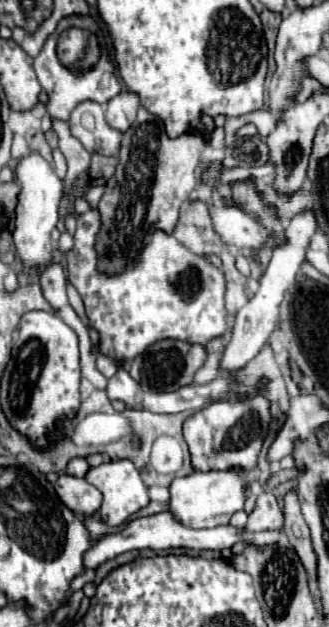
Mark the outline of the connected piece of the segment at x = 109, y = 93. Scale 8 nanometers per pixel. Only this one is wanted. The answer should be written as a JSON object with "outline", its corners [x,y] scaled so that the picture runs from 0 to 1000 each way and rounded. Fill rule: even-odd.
{"outline":[[[213,26],[213,29],[195,29],[195,32],[176,38],[170,51],[140,64],[140,70],[134,70],[134,77],[122,80],[122,86],[103,93],[103,112],[109,112],[109,118],[116,118],[116,131],[122,131],[122,137],[134,140],[134,147],[152,153],[152,156],[146,156],[146,166],[140,166],[146,182],[152,182],[158,188],[176,188],[176,191],[207,191],[213,182],[219,182],[219,175],[225,175],[237,166],[261,163],[261,159],[322,166],[328,159],[340,159],[353,150],[371,147],[365,124],[353,121],[347,108],[334,105],[334,99],[328,99],[316,89],[310,89],[280,108],[267,108],[267,112],[255,112],[255,115],[237,115],[237,118],[225,118],[207,105],[195,105],[195,102],[176,96],[176,86],[170,86],[170,80],[176,80],[176,61],[182,61],[182,54],[188,54],[195,48],[213,48],[213,45],[255,45],[255,48],[274,48],[274,51],[298,51],[298,38],[286,35],[280,26]]]}

